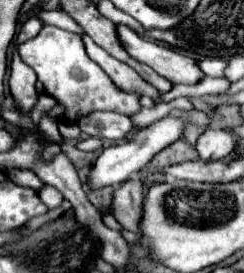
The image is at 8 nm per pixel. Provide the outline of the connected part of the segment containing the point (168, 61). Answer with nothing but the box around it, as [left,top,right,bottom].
[117,24,205,84]

